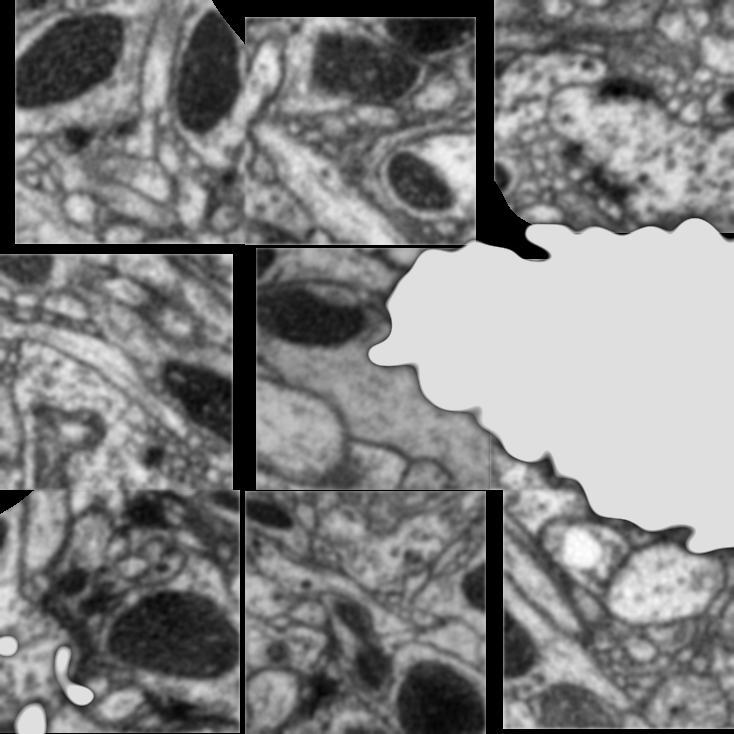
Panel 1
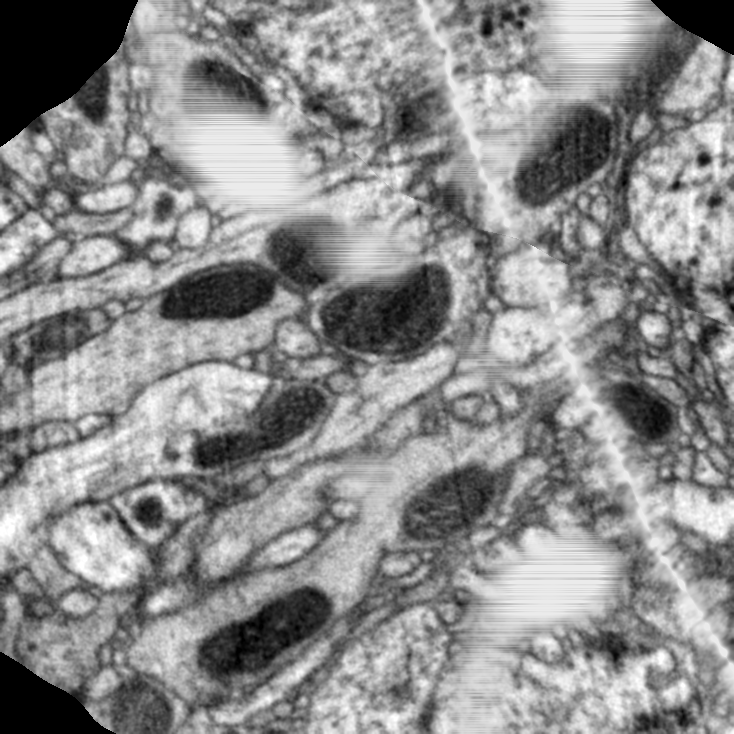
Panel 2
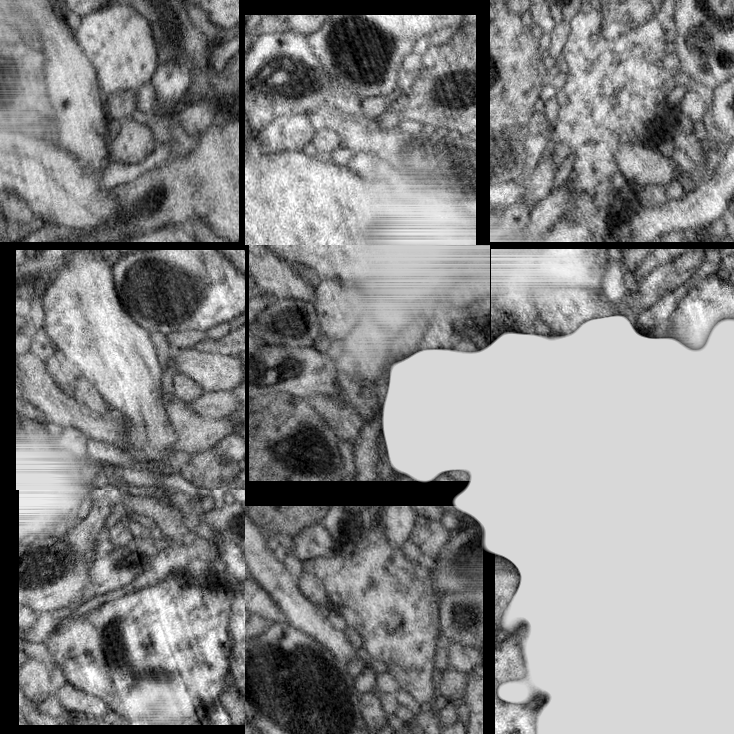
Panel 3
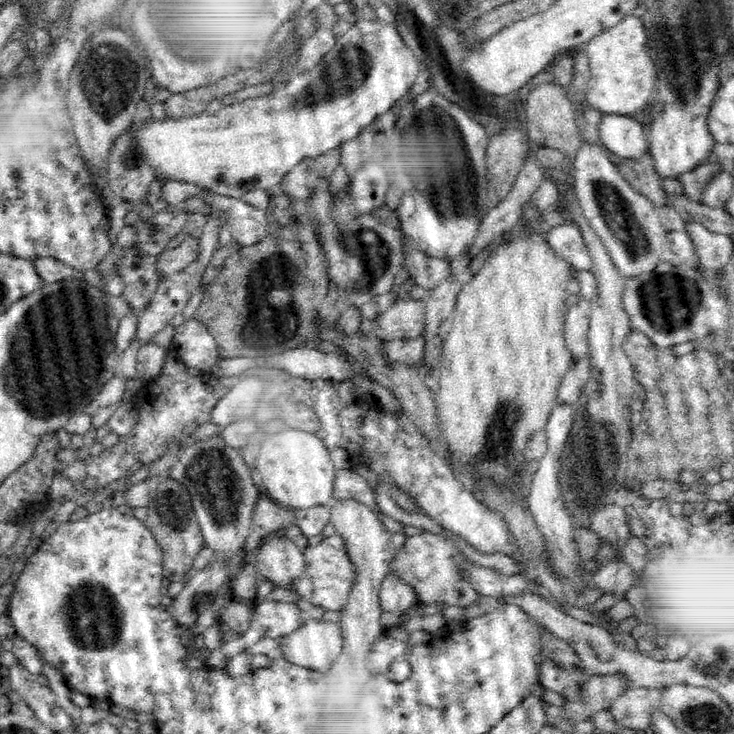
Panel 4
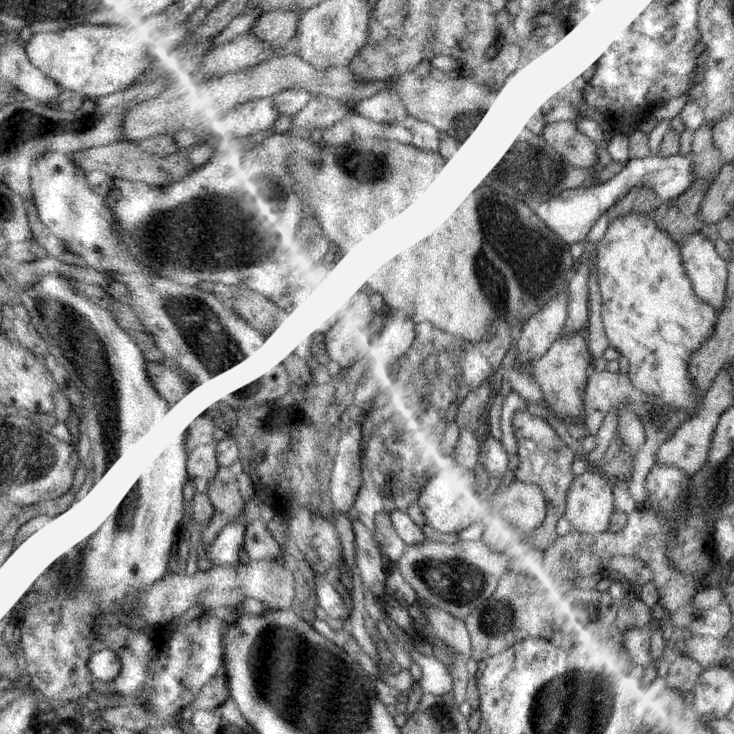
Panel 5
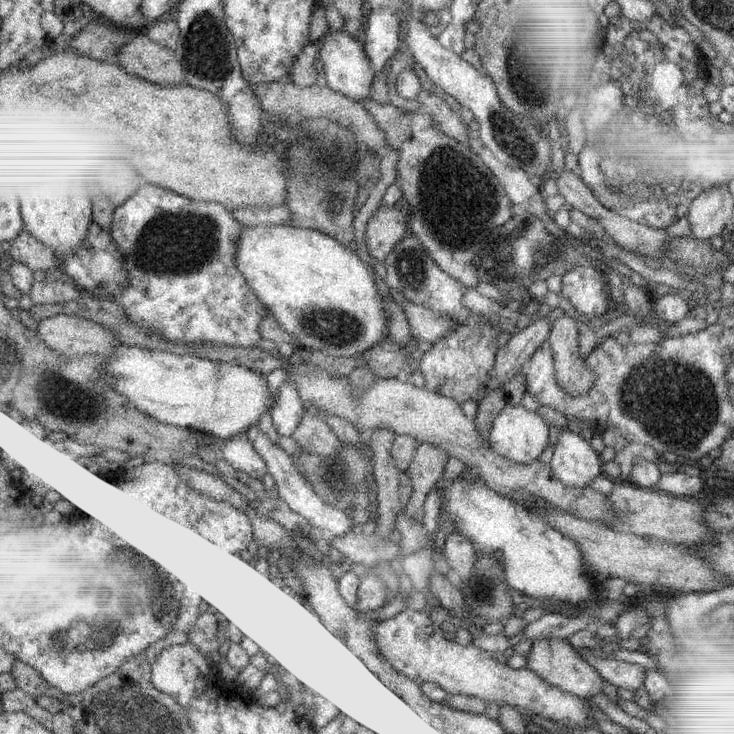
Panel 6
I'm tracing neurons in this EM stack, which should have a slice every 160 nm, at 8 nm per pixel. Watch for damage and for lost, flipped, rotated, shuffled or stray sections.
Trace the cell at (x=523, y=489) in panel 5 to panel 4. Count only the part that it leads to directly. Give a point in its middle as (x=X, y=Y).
(x=278, y=561)

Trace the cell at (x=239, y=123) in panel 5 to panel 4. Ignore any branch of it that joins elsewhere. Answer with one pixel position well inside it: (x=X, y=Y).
(x=565, y=240)

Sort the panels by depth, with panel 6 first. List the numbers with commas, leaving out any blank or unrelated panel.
6, 1, 2, 3, 4, 5

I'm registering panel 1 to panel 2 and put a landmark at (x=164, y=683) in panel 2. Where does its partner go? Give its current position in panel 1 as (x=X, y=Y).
(x=559, y=687)

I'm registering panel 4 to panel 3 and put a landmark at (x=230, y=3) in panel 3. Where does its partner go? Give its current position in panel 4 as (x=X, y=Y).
(x=678, y=180)

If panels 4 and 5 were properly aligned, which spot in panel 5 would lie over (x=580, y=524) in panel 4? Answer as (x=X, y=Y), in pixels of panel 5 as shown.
(x=551, y=181)

